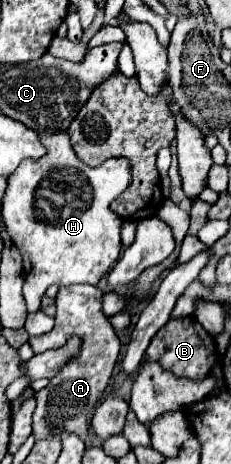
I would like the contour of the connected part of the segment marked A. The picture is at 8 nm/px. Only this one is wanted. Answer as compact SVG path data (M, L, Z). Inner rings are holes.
M72 285L72 287L60 287L56 295L56 325L50 333L44 333L40 337L30 337L28 343L32 343L34 353L44 353L48 349L60 349L66 345L66 341L72 335L80 337L80 353L78 357L70 359L60 373L50 379L50 385L46 389L38 391L38 405L34 411L34 439L42 441L46 437L62 437L62 425L64 431L78 435L82 441L88 437L88 415L92 409L100 403L104 389L108 385L108 379L112 375L112 369L118 361L120 343L118 337L108 323L108 319L102 313L102 289L94 285Z

